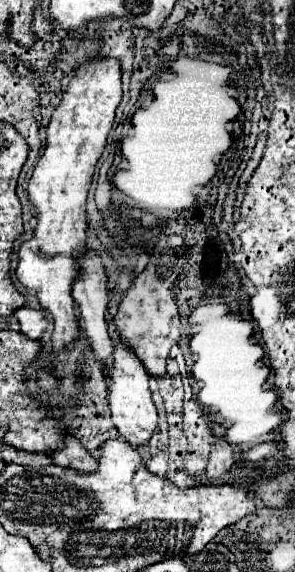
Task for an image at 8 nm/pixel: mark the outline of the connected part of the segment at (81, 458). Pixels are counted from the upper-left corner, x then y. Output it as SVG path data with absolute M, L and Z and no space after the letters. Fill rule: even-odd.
M66 436L64 442L66 442L64 450L52 454L54 464L64 466L64 468L74 468L74 470L80 470L80 472L94 472L94 470L98 470L96 456L90 454L74 436Z

